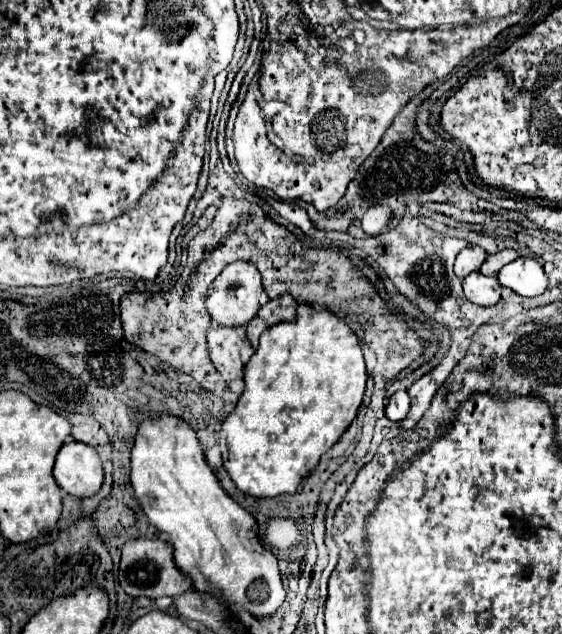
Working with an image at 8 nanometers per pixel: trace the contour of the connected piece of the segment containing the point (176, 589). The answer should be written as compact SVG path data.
M136 538L124 544L122 548L122 560L118 570L118 582L124 588L128 596L146 596L146 598L160 598L160 596L176 596L186 592L192 582L188 576L184 576L172 560L172 546L164 540L148 540L148 538Z

